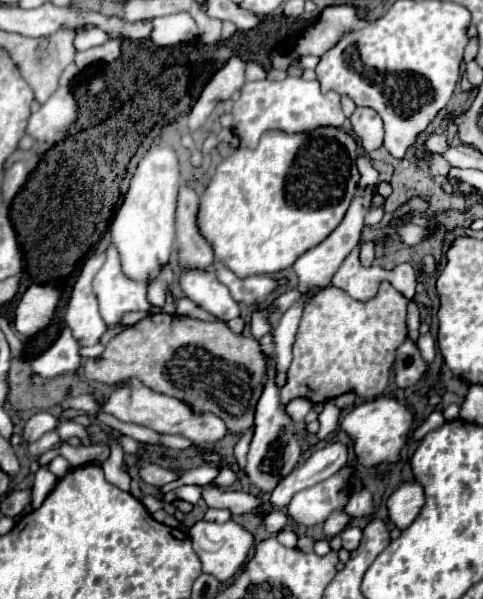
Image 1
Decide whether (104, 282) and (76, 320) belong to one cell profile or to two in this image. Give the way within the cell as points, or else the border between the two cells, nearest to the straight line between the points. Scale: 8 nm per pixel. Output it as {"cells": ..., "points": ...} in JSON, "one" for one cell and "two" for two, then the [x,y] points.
{"cells":"two","points":[[107,248],[107,259],[103,267],[97,272],[92,285],[94,293],[97,295],[101,318],[108,327]]}

